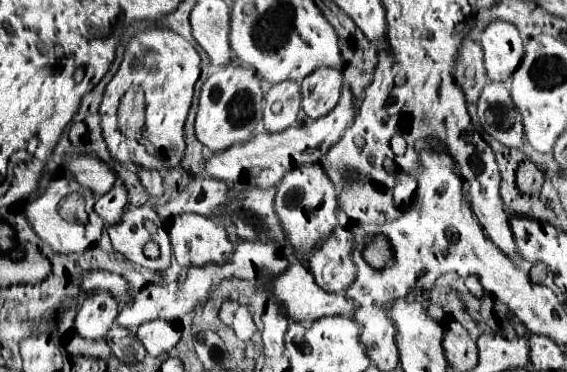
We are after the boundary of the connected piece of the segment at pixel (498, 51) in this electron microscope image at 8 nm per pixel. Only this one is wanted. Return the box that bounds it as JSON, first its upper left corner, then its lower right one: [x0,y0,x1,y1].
[481,19,523,81]

